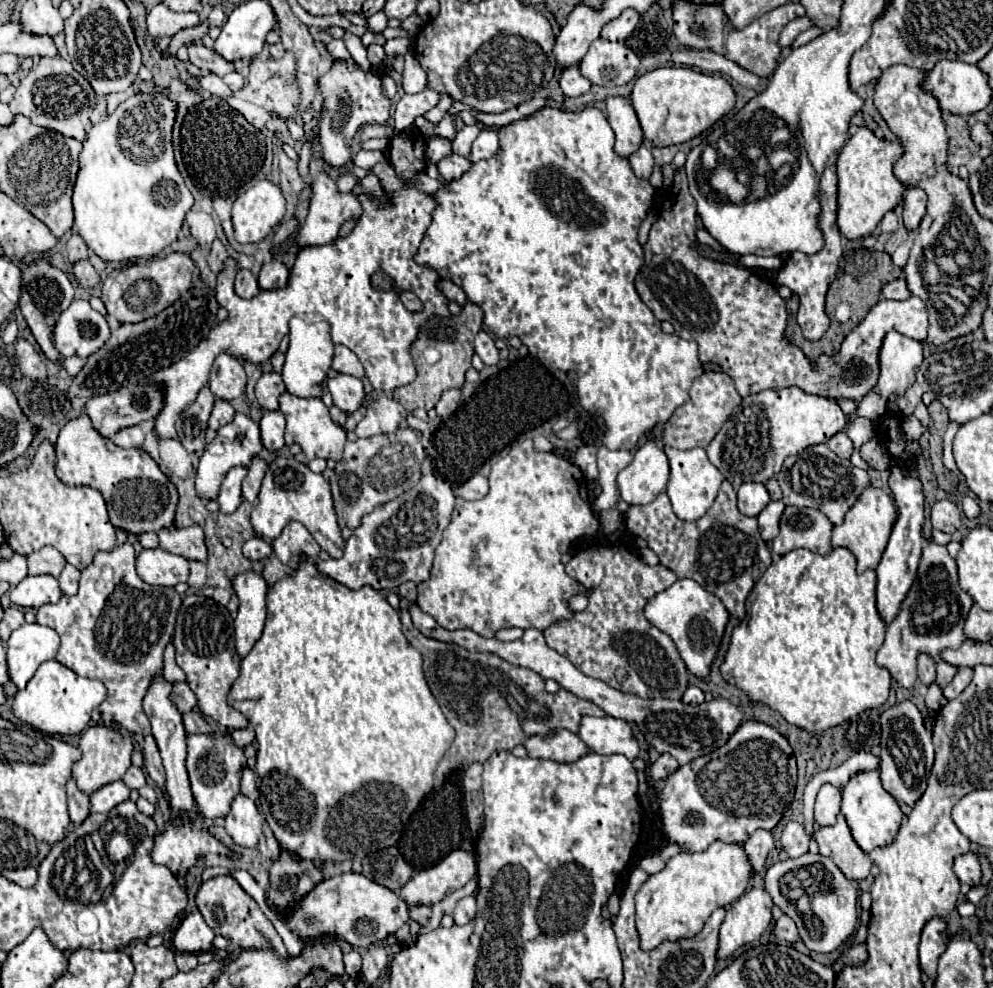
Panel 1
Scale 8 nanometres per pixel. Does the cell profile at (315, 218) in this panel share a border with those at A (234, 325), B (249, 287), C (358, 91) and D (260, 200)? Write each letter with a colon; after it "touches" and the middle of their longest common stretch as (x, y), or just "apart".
A: touches (317, 245)
B: apart
C: touches (319, 151)
D: apart

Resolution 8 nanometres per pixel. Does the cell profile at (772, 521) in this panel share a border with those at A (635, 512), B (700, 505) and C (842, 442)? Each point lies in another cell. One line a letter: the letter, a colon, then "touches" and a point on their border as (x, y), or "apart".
A: touches (759, 532)
B: apart
C: apart

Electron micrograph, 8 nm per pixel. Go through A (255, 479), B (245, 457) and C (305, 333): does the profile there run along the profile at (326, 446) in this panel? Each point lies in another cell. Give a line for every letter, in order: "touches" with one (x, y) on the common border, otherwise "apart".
A: apart
B: apart
C: touches (300, 396)

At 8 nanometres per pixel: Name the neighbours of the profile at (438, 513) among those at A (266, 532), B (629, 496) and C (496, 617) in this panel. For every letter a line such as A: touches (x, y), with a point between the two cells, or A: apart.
A: touches (342, 554)
B: apart
C: touches (438, 542)

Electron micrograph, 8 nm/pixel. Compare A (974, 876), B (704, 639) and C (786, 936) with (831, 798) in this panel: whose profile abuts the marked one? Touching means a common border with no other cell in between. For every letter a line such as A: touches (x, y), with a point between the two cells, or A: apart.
A: apart
B: apart
C: apart

